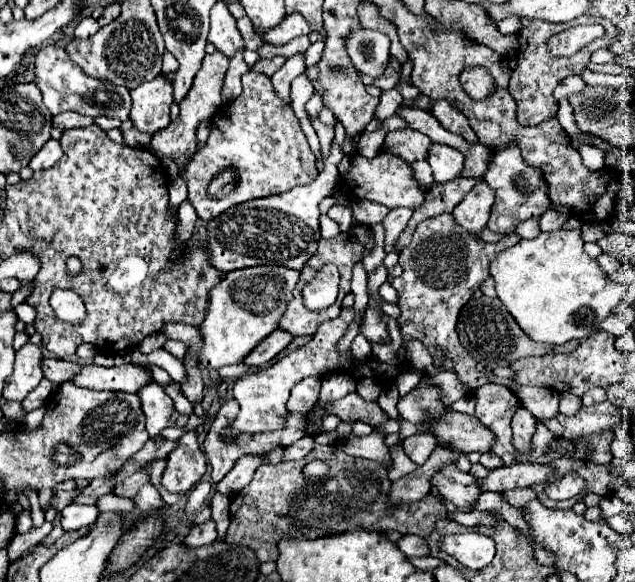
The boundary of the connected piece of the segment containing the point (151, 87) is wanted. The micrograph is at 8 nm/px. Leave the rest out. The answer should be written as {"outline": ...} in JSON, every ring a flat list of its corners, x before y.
{"outline":[[163,73,133,89,131,99,133,107,129,117,139,131,153,135,171,123,169,107,173,103,173,83]]}

